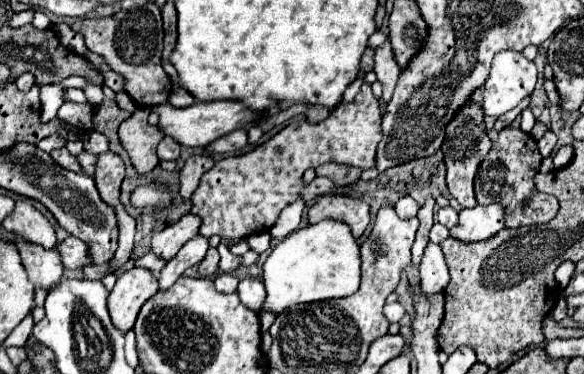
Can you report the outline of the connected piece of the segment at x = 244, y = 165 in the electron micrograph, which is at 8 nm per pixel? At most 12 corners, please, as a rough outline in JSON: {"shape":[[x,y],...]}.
{"shape":[[363,83],[321,123],[225,157],[191,197],[199,235],[245,239],[317,189],[309,167],[375,167]]}

